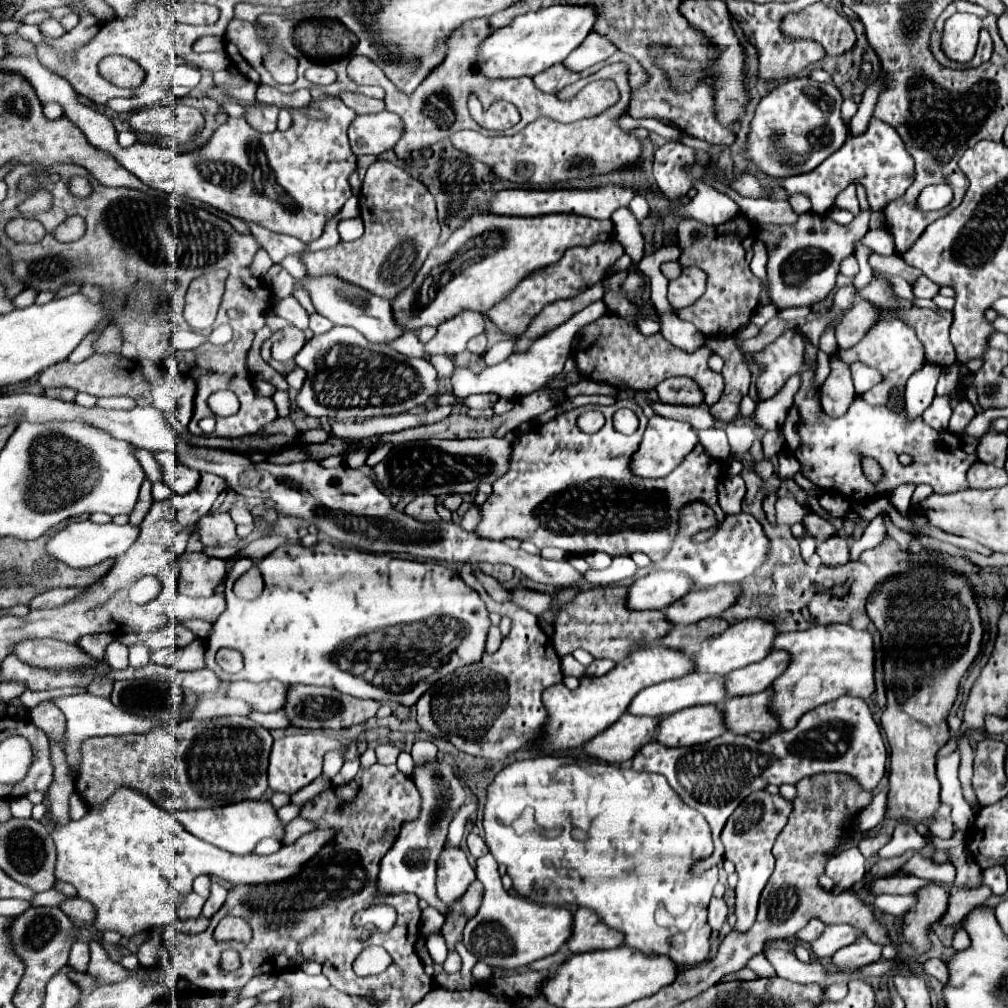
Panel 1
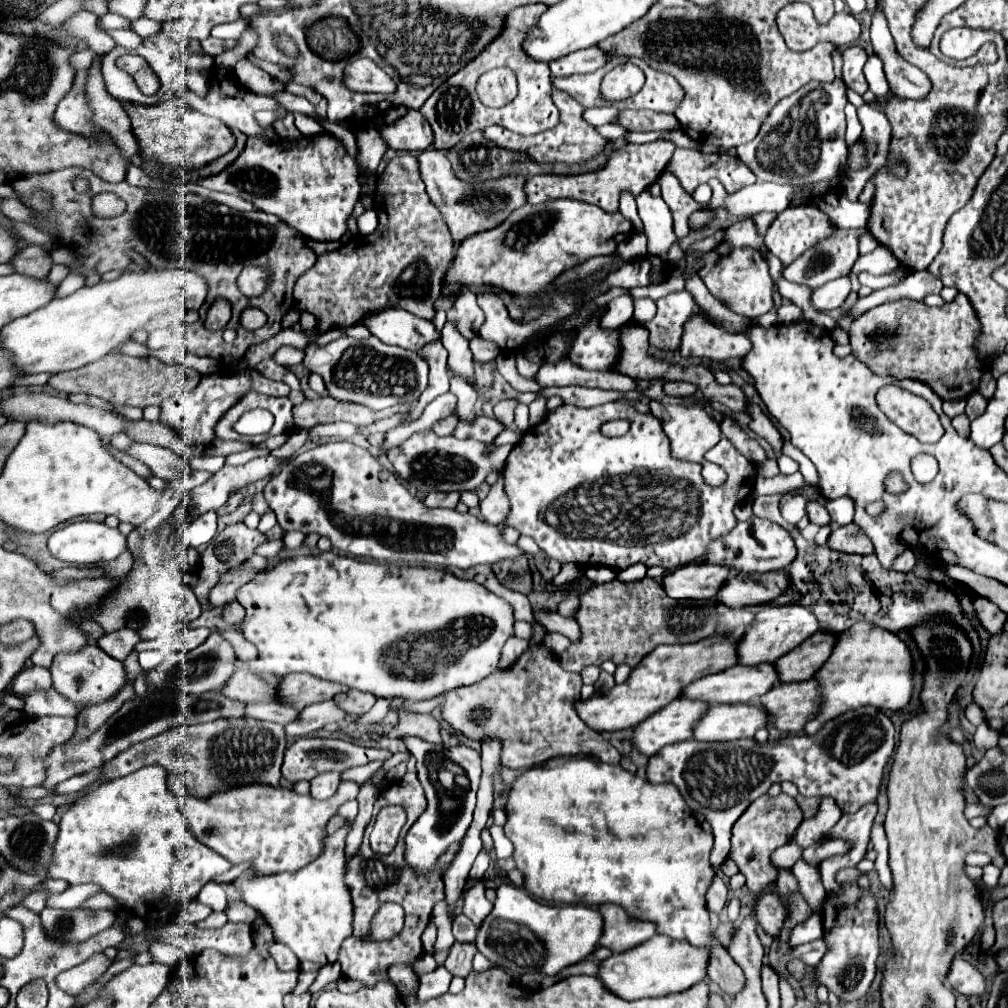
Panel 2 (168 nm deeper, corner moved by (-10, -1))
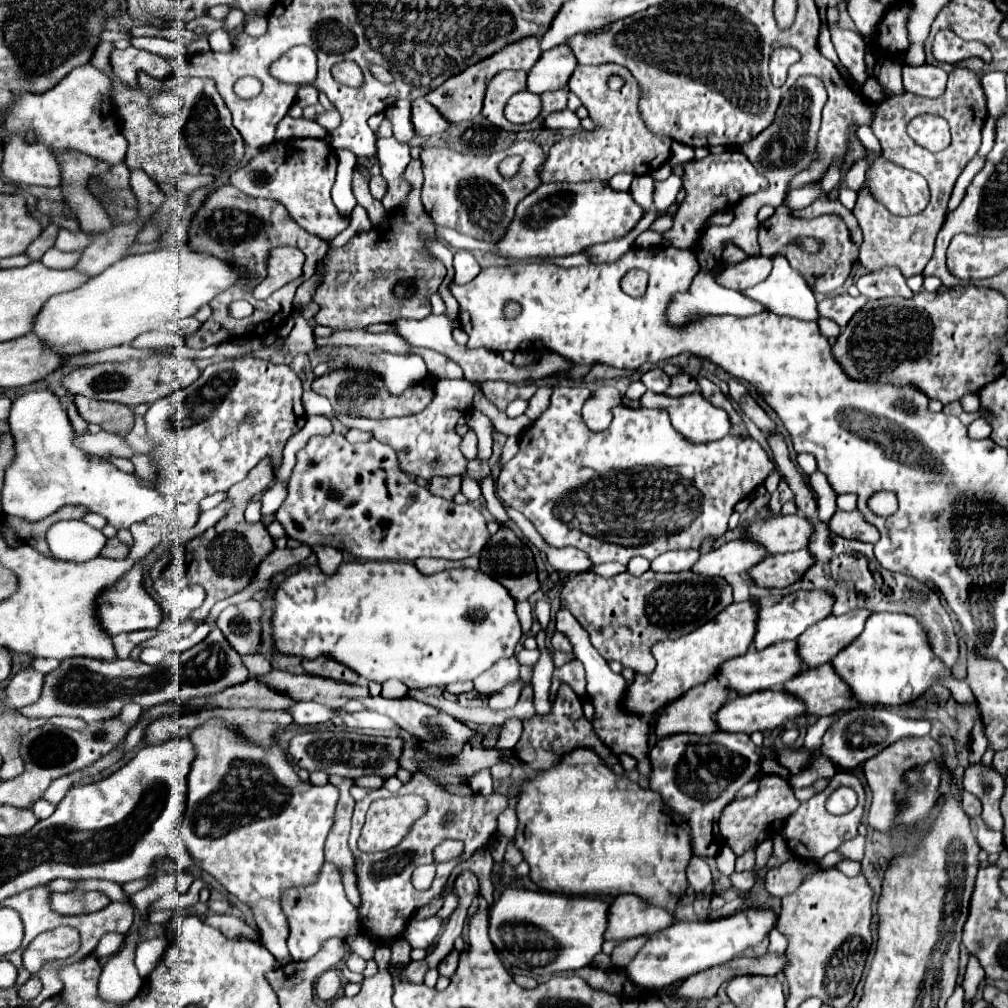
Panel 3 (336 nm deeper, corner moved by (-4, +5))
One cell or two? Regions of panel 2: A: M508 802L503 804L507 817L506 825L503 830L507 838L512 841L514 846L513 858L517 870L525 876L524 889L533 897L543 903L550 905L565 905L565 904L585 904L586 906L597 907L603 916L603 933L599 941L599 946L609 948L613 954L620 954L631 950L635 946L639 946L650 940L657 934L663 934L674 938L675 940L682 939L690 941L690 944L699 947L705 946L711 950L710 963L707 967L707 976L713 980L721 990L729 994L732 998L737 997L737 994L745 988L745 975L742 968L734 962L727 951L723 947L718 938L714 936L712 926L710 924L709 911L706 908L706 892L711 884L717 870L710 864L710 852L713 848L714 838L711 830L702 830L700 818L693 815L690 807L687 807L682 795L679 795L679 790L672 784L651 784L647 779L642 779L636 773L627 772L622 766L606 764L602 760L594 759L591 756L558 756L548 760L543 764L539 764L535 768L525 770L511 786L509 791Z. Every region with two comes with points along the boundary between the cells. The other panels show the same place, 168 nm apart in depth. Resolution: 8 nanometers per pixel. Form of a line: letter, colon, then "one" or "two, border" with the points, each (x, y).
A: two, border (597, 907), (604, 902), (620, 905), (632, 916), (654, 922), (657, 932)

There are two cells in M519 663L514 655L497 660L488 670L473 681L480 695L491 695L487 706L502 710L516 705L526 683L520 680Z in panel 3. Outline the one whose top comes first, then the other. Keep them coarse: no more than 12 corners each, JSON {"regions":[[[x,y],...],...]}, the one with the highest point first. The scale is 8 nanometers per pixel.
{"regions":[[[514,655],[497,660],[473,681],[480,695],[492,695],[520,680]],[[526,683],[504,686],[490,696],[487,706],[496,711],[515,706]]]}

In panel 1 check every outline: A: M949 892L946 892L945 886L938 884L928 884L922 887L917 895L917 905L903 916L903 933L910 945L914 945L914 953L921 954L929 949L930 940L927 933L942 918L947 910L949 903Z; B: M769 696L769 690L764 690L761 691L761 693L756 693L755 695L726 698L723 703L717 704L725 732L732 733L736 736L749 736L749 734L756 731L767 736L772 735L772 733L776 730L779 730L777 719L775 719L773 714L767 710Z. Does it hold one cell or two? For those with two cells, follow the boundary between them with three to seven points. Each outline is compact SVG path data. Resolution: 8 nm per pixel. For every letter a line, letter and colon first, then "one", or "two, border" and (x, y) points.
A: one
B: one

